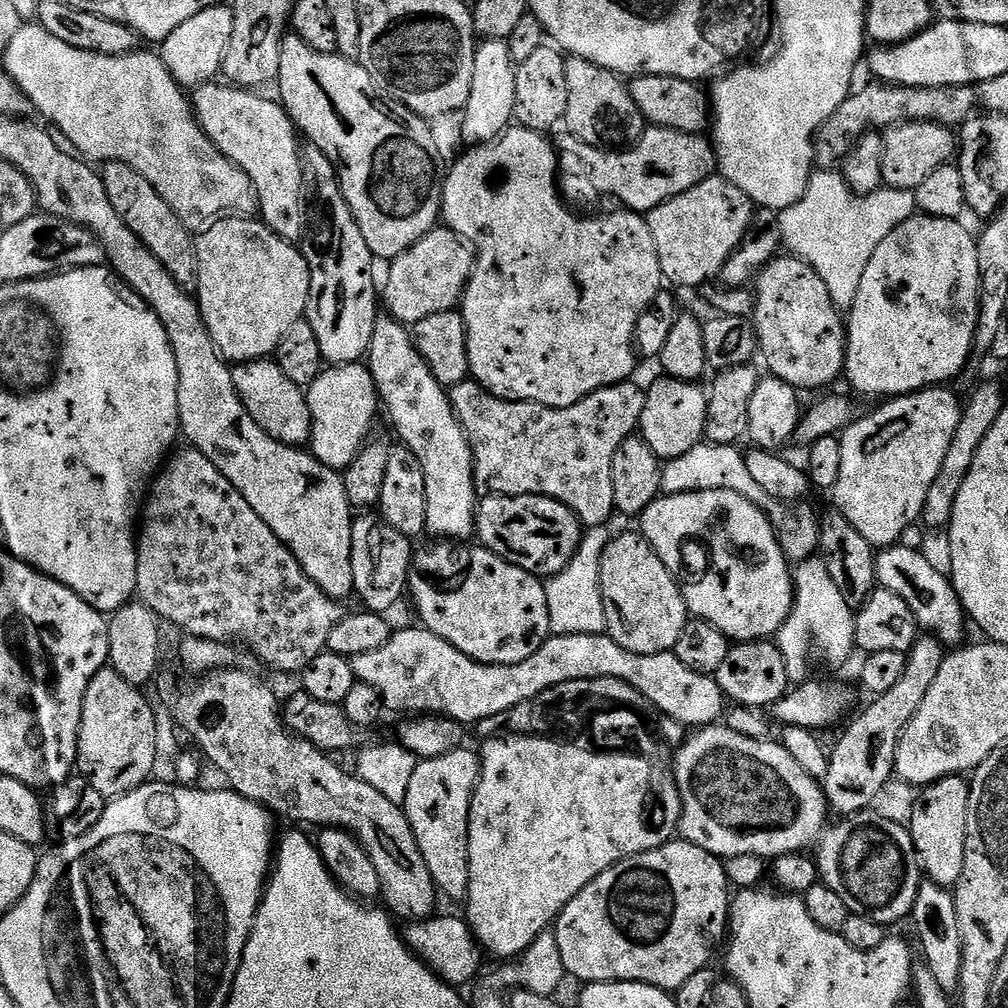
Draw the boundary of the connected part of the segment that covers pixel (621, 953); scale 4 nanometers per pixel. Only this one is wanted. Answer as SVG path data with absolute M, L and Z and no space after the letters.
M673 838L661 848L618 862L583 888L554 921L558 954L562 954L567 975L584 984L649 984L669 994L675 993L686 978L709 967L716 943L725 939L729 928L730 885L724 860L683 838Z

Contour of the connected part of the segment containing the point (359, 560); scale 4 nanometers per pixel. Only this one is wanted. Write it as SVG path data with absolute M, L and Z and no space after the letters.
M360 514L353 519L352 522L352 565L354 566L354 586L352 587L355 599L360 599L365 609L369 612L379 612L381 614L388 614L388 611L399 602L400 599L405 599L408 590L408 575L410 574L410 566L412 565L412 558L414 555L413 541L407 536L398 534L398 530L394 530L394 526L390 526L384 520L384 517L379 514Z

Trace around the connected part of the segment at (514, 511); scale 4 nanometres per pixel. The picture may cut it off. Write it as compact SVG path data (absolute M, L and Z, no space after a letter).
M488 494L476 509L475 535L479 543L506 562L541 578L556 576L574 558L582 525L562 502L545 496L497 496Z

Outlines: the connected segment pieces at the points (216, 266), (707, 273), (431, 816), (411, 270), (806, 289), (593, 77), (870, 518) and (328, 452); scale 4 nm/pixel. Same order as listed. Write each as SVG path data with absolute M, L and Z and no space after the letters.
M230 216L212 221L195 237L198 270L194 296L216 343L216 351L233 365L271 357L294 322L305 319L310 298L310 266L303 251L260 218Z
M713 174L686 190L686 194L678 194L659 204L653 212L647 213L646 219L664 280L680 288L696 288L719 277L722 266L726 266L726 258L734 254L752 224L754 205L738 186Z
M467 746L454 748L438 758L421 759L411 775L402 805L414 830L418 850L422 850L426 866L430 866L430 878L434 878L437 889L452 900L463 901L468 894L468 815L479 777L480 757Z
M437 226L427 232L410 250L387 265L388 277L382 280L382 304L387 315L399 324L411 326L430 318L430 314L453 311L463 301L464 287L472 277L474 252L456 232Z
M784 254L760 271L754 281L754 323L758 352L762 360L764 356L764 364L768 367L765 369L771 375L790 382L790 386L797 390L824 388L836 379L841 379L846 347L846 320L833 306L830 290L826 290L826 282L818 278L816 271L805 260Z
M573 56L566 59L566 114L563 123L581 140L581 145L601 150L632 146L644 134L646 121L630 94L628 84L616 73Z
M948 386L923 388L909 396L898 396L883 401L881 408L873 410L869 416L861 415L849 427L839 433L842 446L842 471L838 473L838 482L830 489L830 496L836 499L835 511L840 512L870 542L873 549L883 550L893 547L896 540L915 520L924 515L926 494L938 478L938 470L946 459L946 450L954 442L954 430L962 411L962 400L959 400Z
M360 362L325 367L319 378L306 390L306 395L312 419L312 455L327 468L348 468L369 439L368 431L376 420L376 408L378 412L381 407L370 370Z

